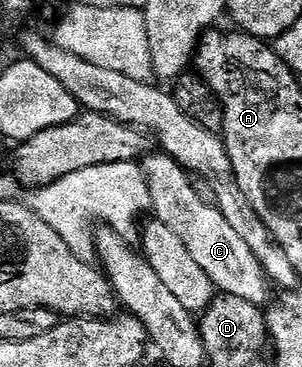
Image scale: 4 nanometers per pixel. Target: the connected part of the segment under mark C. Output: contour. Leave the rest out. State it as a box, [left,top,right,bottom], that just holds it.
[140,151,272,306]

